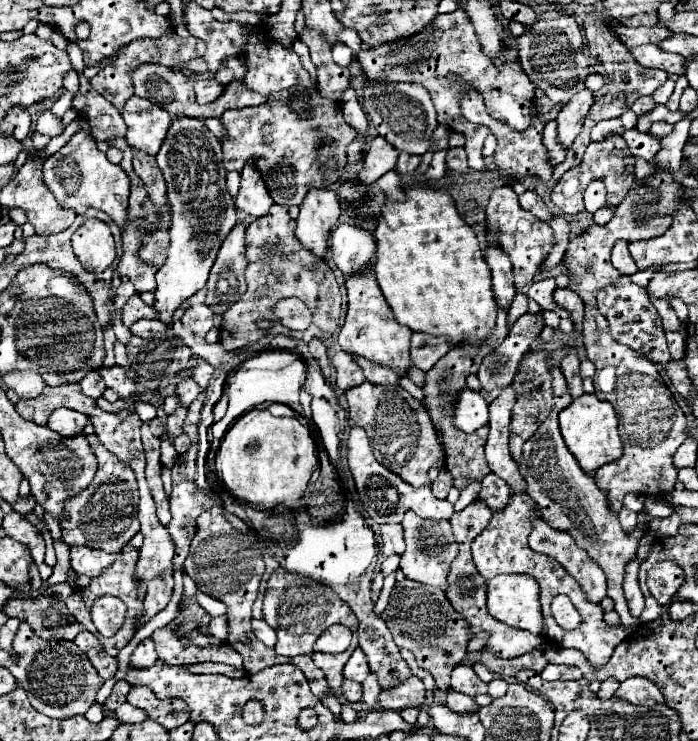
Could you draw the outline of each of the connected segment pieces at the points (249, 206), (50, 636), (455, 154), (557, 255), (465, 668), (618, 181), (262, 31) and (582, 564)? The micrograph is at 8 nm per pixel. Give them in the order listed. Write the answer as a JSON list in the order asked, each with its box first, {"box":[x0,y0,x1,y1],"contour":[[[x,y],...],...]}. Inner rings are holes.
[{"box":[235,164,273,218],"contour":[[[247,164],[241,170],[241,188],[239,188],[239,194],[235,196],[237,210],[259,218],[269,212],[271,204],[273,200],[261,180],[261,174],[255,170],[253,164]]]},{"box":[3,582,83,640],"contour":[[[63,582],[63,584],[53,584],[45,590],[43,596],[39,598],[13,598],[13,600],[7,600],[7,604],[3,606],[3,612],[11,618],[19,618],[19,620],[27,620],[33,628],[33,632],[39,636],[39,638],[45,638],[45,640],[75,640],[75,636],[79,634],[79,630],[83,628],[83,624],[79,624],[67,610],[65,606],[65,600],[73,594],[73,588]]]},{"box":[447,148,469,174],"contour":[[[447,148],[447,166],[449,170],[457,172],[457,174],[465,174],[469,168],[467,168],[467,154],[465,154],[465,148]]]},{"box":[541,216,571,272],"contour":[[[555,216],[553,220],[549,220],[549,226],[553,228],[555,244],[553,244],[551,254],[549,254],[547,260],[543,262],[541,272],[551,270],[551,268],[563,258],[563,254],[565,254],[565,250],[567,250],[567,244],[569,244],[569,232],[571,232],[571,226],[569,226],[569,222],[567,222],[563,216]]]},{"box":[451,664,487,696],"contour":[[[459,664],[453,668],[451,674],[451,688],[469,696],[475,694],[485,694],[487,692],[487,684],[479,680],[479,676],[475,674],[471,664]]]},{"box":[551,134,635,214],"contour":[[[609,134],[605,140],[599,142],[591,142],[585,150],[583,162],[571,170],[567,170],[563,174],[563,178],[555,184],[553,192],[551,192],[551,200],[553,204],[563,212],[563,214],[579,214],[581,206],[583,206],[583,192],[585,188],[593,182],[593,180],[603,180],[607,186],[607,204],[615,206],[619,204],[619,200],[623,200],[623,196],[627,194],[627,190],[631,188],[635,174],[633,174],[633,156],[629,154],[629,148],[623,140],[621,134]]]},{"box":[183,2,317,96],"contour":[[[193,2],[185,4],[183,12],[187,14],[187,30],[191,32],[191,36],[201,38],[207,44],[205,60],[211,72],[217,72],[227,62],[229,56],[241,56],[247,64],[247,72],[241,82],[245,84],[245,88],[259,92],[263,96],[269,96],[273,92],[287,90],[293,86],[303,86],[303,88],[317,86],[317,82],[309,76],[309,72],[301,68],[299,56],[295,56],[291,48],[273,40],[265,26],[251,26],[241,22],[219,22],[211,16],[209,10],[203,10]]]},{"box":[529,514,607,604],"contour":[[[535,514],[531,522],[533,522],[533,530],[531,530],[531,534],[529,534],[529,546],[531,546],[535,552],[547,554],[547,556],[555,558],[559,564],[563,564],[563,568],[583,586],[583,592],[587,594],[587,598],[589,598],[591,602],[599,604],[599,602],[605,598],[605,584],[607,584],[603,570],[589,558],[589,554],[587,554],[585,550],[581,550],[581,548],[575,544],[575,540],[573,540],[573,536],[571,536],[569,532],[551,528],[551,526],[543,520],[543,516],[539,516],[539,514]]]}]

